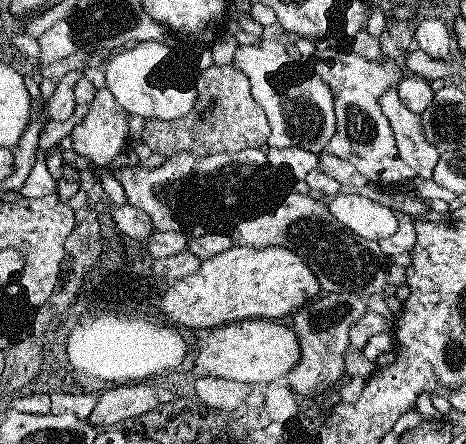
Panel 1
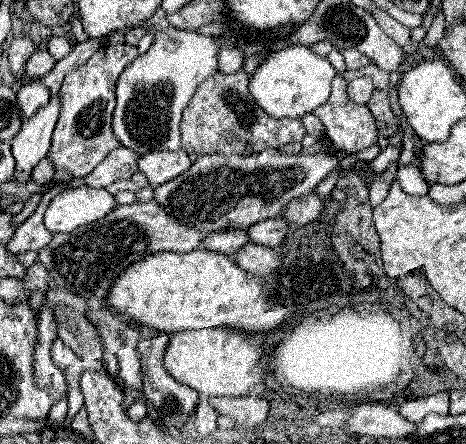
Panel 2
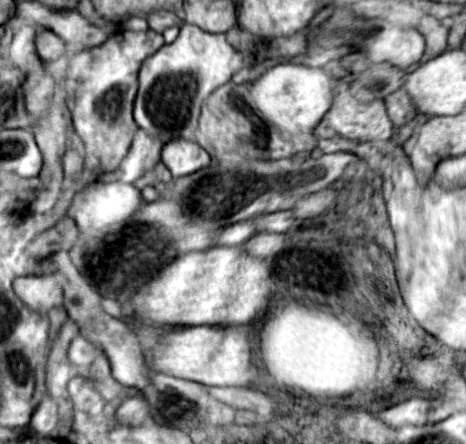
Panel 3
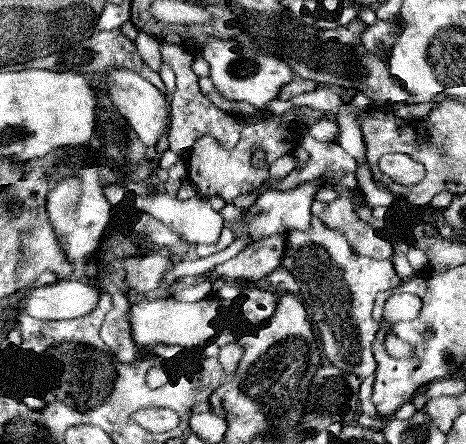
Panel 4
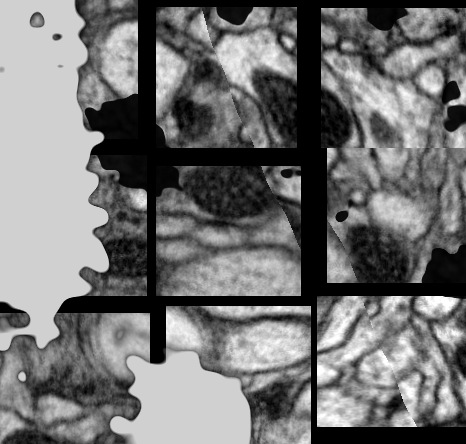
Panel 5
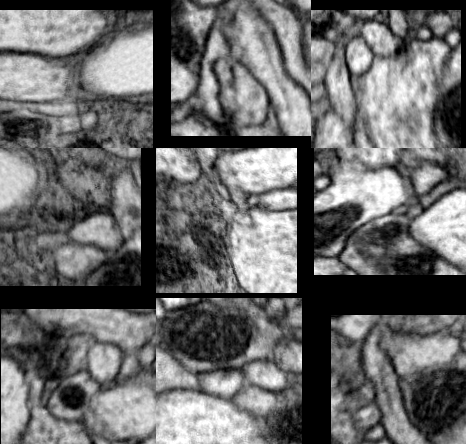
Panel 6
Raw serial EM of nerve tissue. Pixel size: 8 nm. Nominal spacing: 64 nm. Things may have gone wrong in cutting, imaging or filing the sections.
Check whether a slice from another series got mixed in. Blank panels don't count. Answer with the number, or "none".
4

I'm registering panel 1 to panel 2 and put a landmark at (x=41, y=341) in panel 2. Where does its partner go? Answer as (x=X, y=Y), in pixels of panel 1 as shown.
(x=409, y=332)

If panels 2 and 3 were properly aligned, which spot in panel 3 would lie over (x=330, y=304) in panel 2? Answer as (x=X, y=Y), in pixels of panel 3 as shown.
(x=305, y=296)

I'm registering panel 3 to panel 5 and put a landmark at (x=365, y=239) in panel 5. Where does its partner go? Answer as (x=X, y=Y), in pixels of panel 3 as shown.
(x=137, y=233)

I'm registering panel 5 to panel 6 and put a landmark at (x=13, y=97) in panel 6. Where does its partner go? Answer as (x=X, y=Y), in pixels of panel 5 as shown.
(x=275, y=367)

